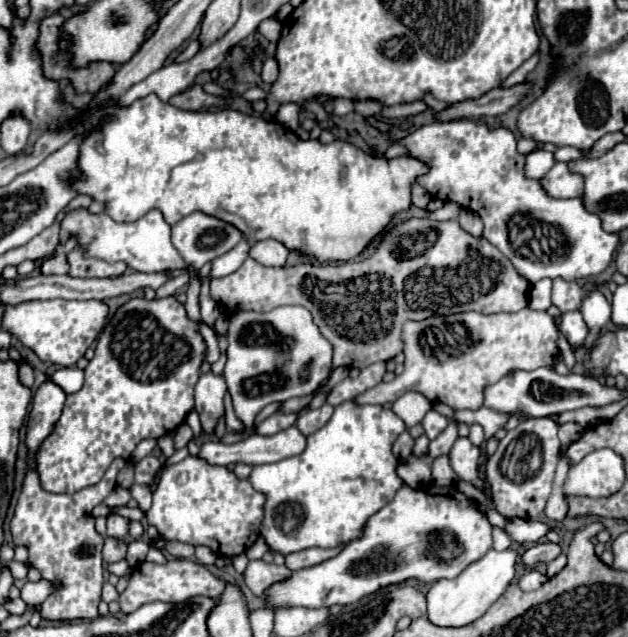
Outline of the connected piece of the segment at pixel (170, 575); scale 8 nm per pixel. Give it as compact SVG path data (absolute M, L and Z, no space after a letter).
M170 559L164 565L158 563L140 563L128 581L126 591L120 595L120 609L122 613L132 613L138 607L142 607L144 603L152 603L152 601L164 601L164 603L182 603L190 597L202 595L202 597L220 597L220 593L224 591L226 581L212 575L204 565L190 561L190 559Z

